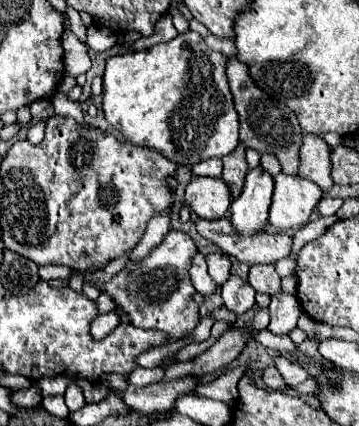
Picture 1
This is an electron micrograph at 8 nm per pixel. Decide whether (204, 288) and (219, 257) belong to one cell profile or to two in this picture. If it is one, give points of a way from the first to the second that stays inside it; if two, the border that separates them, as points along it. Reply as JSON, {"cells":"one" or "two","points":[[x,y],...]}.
{"cells":"two","points":[[206,257],[209,276],[211,276],[211,278],[220,287]]}

